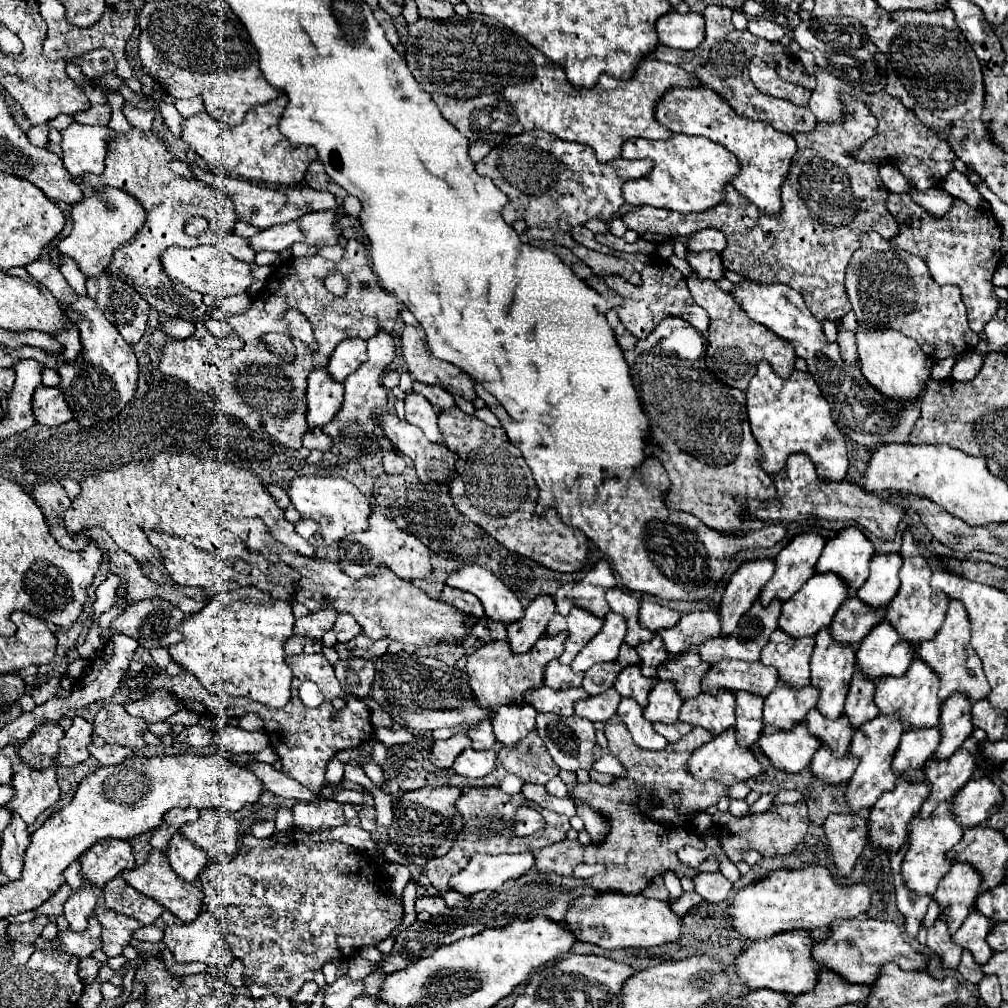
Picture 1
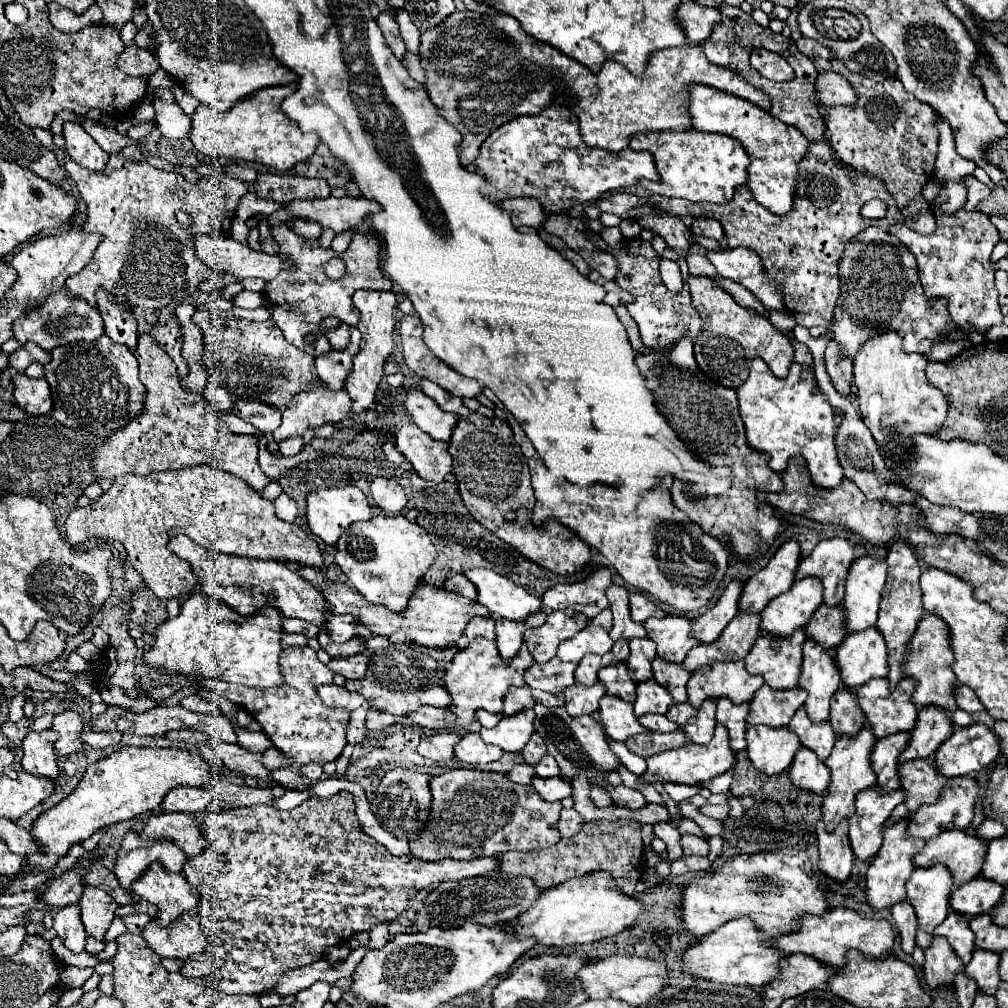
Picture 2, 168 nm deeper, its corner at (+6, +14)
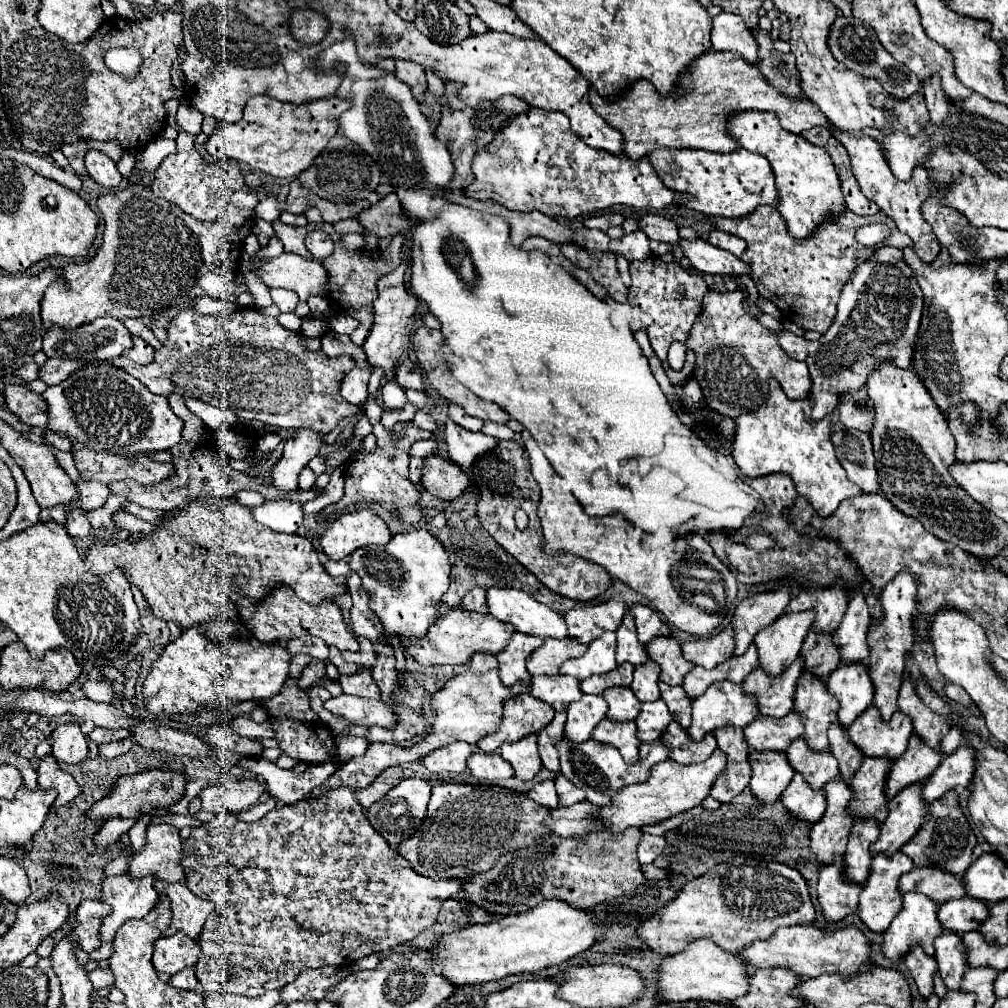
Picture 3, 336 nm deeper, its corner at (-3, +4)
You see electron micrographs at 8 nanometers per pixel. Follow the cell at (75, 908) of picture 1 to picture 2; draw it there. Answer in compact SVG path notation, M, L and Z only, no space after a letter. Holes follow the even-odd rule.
M79 903L57 909L53 915L53 927L57 931L57 937L63 939L67 949L71 949L75 953L85 951L87 931L83 929L83 921L79 917Z

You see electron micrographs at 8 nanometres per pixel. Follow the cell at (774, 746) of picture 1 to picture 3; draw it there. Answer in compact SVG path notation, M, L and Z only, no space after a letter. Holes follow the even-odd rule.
M750 751L750 765L752 765L750 791L754 799L764 805L778 801L794 775L786 755L776 751L764 753Z

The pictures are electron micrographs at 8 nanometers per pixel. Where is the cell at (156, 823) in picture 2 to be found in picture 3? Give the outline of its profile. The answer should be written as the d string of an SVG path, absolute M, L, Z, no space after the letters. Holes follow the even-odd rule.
M166 823L150 825L146 833L146 845L136 855L132 855L126 873L132 879L154 875L156 879L168 883L184 881L180 851L182 851L182 839L176 827Z

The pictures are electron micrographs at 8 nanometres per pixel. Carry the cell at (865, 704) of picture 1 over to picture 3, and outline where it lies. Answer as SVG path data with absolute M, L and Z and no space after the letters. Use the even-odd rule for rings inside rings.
M840 723L830 725L830 729L828 729L828 741L830 741L828 751L838 759L838 765L840 765L840 779L848 783L852 779L852 775L860 769L860 763L864 761L864 757L848 741L848 733L846 733L846 729L840 727Z

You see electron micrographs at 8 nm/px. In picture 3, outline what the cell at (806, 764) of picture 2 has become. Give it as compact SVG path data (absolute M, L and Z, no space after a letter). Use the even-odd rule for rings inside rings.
M796 773L792 777L792 781L786 787L786 791L782 793L780 801L784 803L786 811L792 817L808 821L808 823L816 823L826 811L826 797L824 797L824 793L810 789L800 773Z

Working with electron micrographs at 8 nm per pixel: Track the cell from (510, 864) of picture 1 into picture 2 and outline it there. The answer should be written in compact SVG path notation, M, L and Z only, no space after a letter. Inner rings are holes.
M339 791L329 799L307 799L291 811L253 805L221 813L205 813L199 825L207 845L203 853L185 863L183 871L187 881L201 893L197 911L201 931L209 943L205 953L221 957L225 961L223 973L231 973L231 981L211 975L207 985L219 989L219 985L239 985L239 981L243 981L243 993L247 995L259 995L275 987L287 971L319 961L325 947L337 945L359 931L369 931L375 923L393 921L407 909L407 901L417 889L441 881L487 875L499 867L497 857L479 857L471 861L419 861L415 857L393 857L361 829L355 815L355 799L349 791Z

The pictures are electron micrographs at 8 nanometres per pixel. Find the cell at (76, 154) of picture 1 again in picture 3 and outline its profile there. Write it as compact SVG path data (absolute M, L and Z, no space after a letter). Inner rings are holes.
M100 151L86 153L86 169L88 169L88 175L100 187L118 187L122 181L122 175L118 173L116 163Z

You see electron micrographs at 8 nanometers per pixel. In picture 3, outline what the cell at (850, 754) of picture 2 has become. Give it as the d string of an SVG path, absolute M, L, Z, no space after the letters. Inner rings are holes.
M838 777L824 787L824 795L828 807L824 817L810 829L810 851L818 863L828 865L844 855L854 819L846 815L848 801L852 799L848 783Z

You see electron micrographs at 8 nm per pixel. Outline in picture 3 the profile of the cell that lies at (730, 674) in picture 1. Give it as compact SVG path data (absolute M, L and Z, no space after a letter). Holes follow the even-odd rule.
M720 681L720 683L714 683L712 687L708 687L704 695L700 695L698 699L692 701L692 725L688 727L688 735L690 735L692 741L700 741L708 733L712 733L714 729L724 727L724 725L732 725L732 727L744 729L756 717L758 717L756 699L752 699L752 695L744 695L742 685Z

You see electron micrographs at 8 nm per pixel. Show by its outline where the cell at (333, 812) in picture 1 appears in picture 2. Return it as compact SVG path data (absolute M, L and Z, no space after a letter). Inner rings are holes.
M309 645L285 647L281 651L279 665L281 665L285 683L277 689L267 689L267 691L253 691L253 689L245 689L245 687L237 689L237 685L227 685L217 679L201 681L199 677L195 677L195 681L199 685L207 687L209 691L227 697L231 703L247 709L253 715L253 719L263 727L263 731L267 733L271 743L291 761L287 767L275 769L271 777L285 789L305 791L305 789L309 789L309 785L303 781L303 777L299 777L299 769L307 763L325 765L327 761L335 761L341 755L343 747L347 745L345 729L347 729L349 711L331 709L331 707L323 705L323 701L319 701L319 693L315 693L315 689L319 685L333 683L333 673L331 673L331 669L327 669L325 663L321 663L317 659L317 653Z

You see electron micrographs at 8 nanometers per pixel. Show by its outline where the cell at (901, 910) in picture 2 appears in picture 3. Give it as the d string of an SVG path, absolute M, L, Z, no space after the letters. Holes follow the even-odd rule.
M920 947L912 949L906 957L904 957L904 963L906 967L910 969L916 985L918 985L918 991L924 999L928 999L932 993L934 993L934 987L932 987L932 975L936 971L936 961L934 957L928 957Z

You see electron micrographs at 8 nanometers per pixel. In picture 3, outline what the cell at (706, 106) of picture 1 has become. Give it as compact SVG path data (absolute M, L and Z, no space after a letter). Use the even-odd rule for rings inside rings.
M742 111L728 117L728 133L740 143L740 147L764 155L776 175L776 187L780 191L776 209L782 213L788 225L788 233L796 239L806 239L824 223L836 221L844 211L844 195L840 191L840 177L834 169L832 157L808 143L802 135L794 135L780 127L778 117L764 111Z

